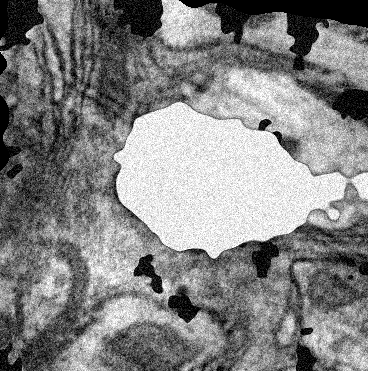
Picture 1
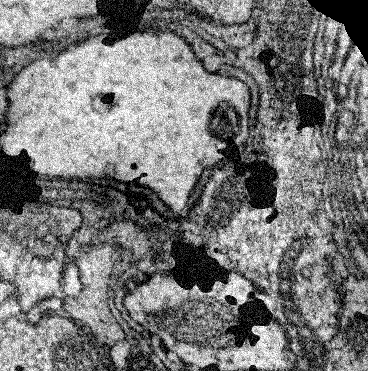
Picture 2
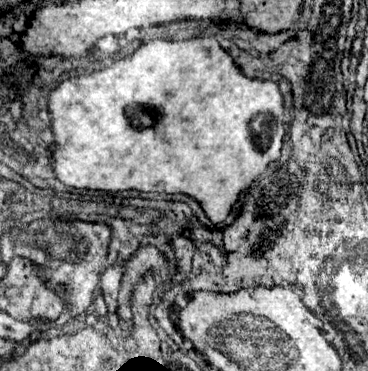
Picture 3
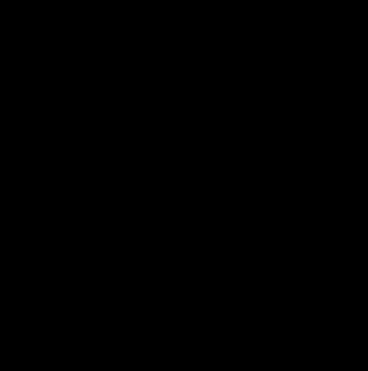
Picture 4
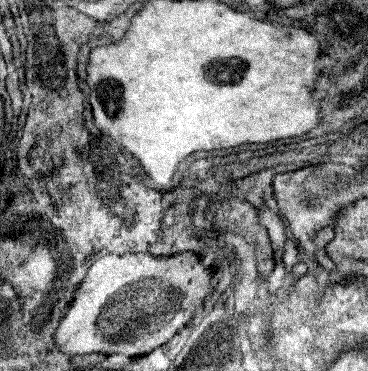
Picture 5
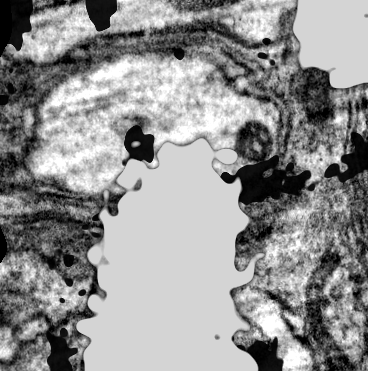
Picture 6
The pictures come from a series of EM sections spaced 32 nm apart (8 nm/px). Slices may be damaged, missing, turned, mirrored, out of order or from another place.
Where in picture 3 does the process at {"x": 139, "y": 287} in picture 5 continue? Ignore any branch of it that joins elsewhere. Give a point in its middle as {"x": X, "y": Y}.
{"x": 262, "y": 336}

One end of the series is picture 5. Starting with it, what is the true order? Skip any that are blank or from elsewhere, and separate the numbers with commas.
5, 3, 1, 2, 6

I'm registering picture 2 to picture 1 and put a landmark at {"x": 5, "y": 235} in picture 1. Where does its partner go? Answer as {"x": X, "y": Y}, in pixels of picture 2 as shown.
{"x": 367, "y": 238}

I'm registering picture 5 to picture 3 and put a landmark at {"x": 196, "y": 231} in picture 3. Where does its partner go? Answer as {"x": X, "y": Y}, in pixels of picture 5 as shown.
{"x": 187, "y": 191}

